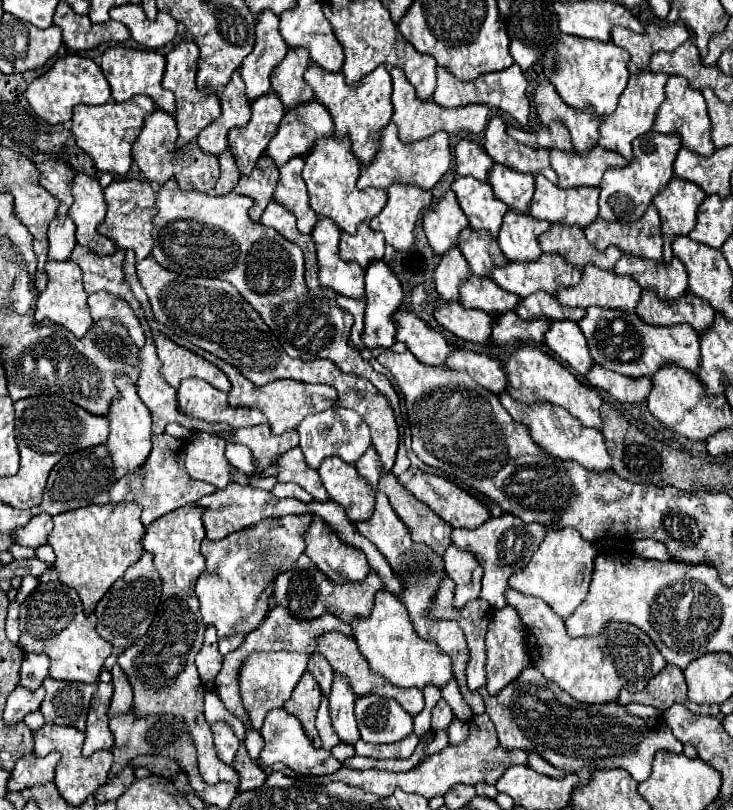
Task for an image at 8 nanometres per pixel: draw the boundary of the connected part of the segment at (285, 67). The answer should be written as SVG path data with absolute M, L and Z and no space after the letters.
M288 50L284 60L274 68L270 76L272 92L276 92L276 96L288 110L314 98L312 90L304 82L304 72L308 70L308 66L308 52Z

